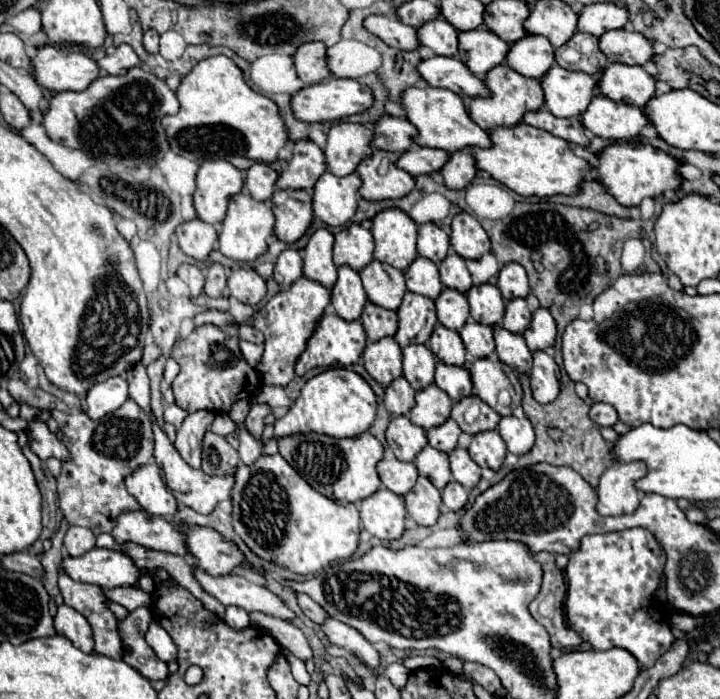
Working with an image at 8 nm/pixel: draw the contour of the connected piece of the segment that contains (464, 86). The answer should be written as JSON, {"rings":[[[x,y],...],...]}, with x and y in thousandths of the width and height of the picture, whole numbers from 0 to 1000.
{"rings":[[[603,80],[597,86],[586,86],[581,94],[581,103],[597,123],[628,129],[642,140],[681,137],[681,129],[672,120],[672,114],[658,109],[639,83]]]}

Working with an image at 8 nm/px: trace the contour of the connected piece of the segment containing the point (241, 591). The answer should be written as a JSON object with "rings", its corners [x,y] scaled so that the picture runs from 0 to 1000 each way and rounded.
{"rings":[[[267,813],[269,827],[278,833],[283,847],[303,856],[311,867],[333,867],[342,876],[367,876],[392,887],[408,887],[408,876],[369,838],[350,835],[342,827],[311,821],[311,824],[292,824],[278,813]]]}

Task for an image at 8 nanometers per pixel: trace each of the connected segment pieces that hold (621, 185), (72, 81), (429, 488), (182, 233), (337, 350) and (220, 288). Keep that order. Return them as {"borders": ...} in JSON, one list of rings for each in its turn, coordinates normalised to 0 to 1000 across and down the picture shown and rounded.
{"borders":[[[[858,203],[839,212],[833,220],[831,249],[836,252],[839,269],[864,292],[864,295],[889,295],[892,283],[919,280],[925,272],[942,272],[947,266],[944,255],[944,229],[928,217],[919,217],[903,206],[892,203]]],[[[75,66],[53,69],[44,92],[50,117],[75,132],[119,129],[133,112],[139,112],[133,86],[122,83],[114,74],[83,72]]],[[[583,681],[578,695],[561,710],[564,730],[572,744],[578,744],[583,753],[603,753],[611,738],[611,701],[594,690],[594,684]]],[[[264,315],[250,320],[244,326],[244,338],[253,361],[278,375],[286,375],[286,369],[292,366],[292,361],[300,355],[303,346],[300,326],[281,315]]],[[[450,449],[439,466],[439,475],[428,486],[422,506],[417,509],[417,515],[411,521],[411,535],[422,538],[433,526],[481,526],[481,524],[489,524],[500,515],[506,498],[508,498],[508,475],[497,458],[481,461],[467,449]]],[[[294,378],[286,389],[286,409],[283,418],[294,426],[308,423],[314,415],[314,386],[308,378]]]]}

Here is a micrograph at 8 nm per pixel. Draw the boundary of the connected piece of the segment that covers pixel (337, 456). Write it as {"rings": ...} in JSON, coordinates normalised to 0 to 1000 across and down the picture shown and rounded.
{"rings":[[[506,618],[492,627],[461,627],[450,621],[428,621],[428,624],[406,624],[389,627],[389,652],[400,655],[411,675],[447,710],[458,715],[481,715],[481,721],[500,718],[517,710],[528,695],[528,684],[522,675],[522,664],[531,658],[533,638],[514,621]]]}

